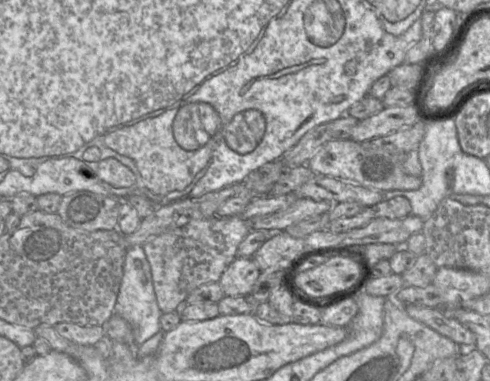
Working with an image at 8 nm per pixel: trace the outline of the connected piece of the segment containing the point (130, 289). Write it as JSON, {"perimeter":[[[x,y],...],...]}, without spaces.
{"perimeter":[[[142,246],[127,247],[114,314],[122,317],[131,326],[136,345],[142,344],[161,330],[160,316],[162,311],[157,304],[151,267]]]}

